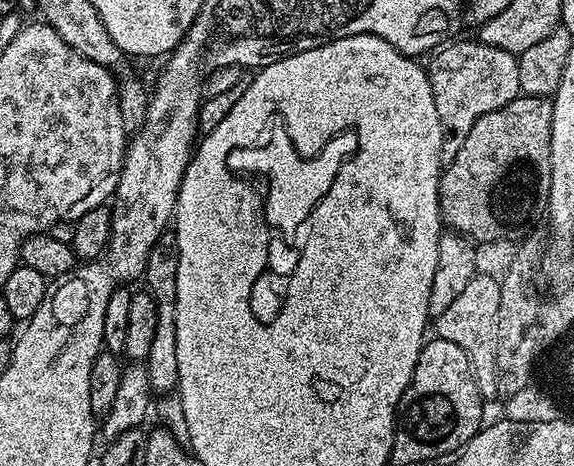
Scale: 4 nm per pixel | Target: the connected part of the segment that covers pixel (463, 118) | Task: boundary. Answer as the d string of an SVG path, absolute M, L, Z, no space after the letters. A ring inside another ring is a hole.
M461 41L442 46L432 56L434 59L427 63L431 93L435 97L435 110L439 113L439 125L445 134L441 146L442 164L450 163L455 153L459 153L459 145L463 145L467 133L471 133L471 125L475 125L475 121L479 121L483 113L491 113L521 95L516 55L480 41L457 42Z

